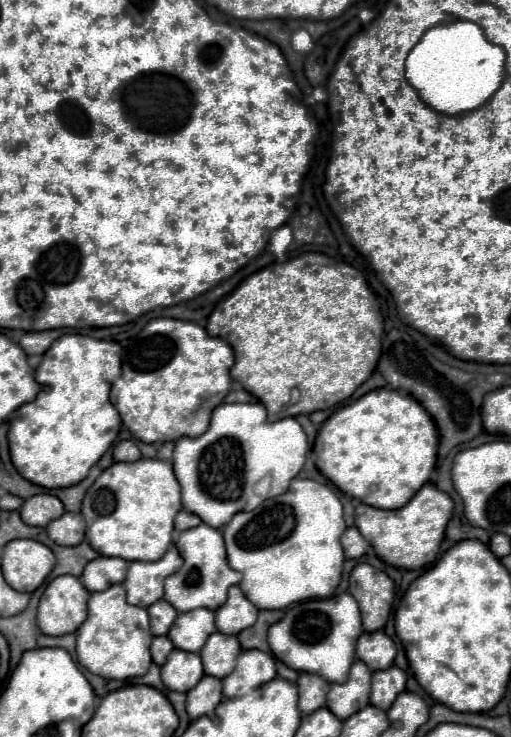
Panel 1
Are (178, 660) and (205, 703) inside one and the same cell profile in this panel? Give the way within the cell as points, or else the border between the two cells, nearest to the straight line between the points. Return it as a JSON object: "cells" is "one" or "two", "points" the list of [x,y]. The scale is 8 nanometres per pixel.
{"cells":"two","points":[[186,694],[191,689],[194,689],[195,685],[198,685],[199,681],[205,675]]}

